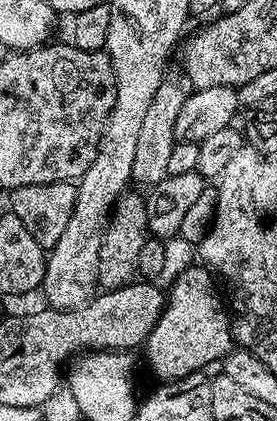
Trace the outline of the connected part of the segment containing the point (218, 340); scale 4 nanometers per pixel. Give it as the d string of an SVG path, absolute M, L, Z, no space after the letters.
M207 268L188 269L166 293L164 312L160 314L156 326L150 331L142 352L148 356L148 365L152 373L164 383L176 383L191 378L192 373L204 369L207 365L219 362L228 356L234 345L234 329L230 324L226 305L215 297L212 286L213 274Z

